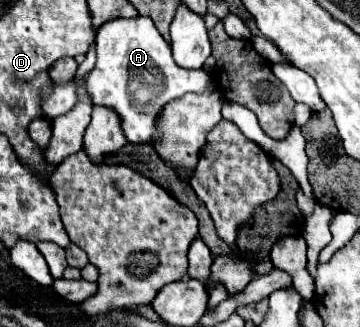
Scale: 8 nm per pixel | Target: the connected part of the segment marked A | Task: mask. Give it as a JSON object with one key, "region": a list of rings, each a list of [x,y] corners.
{"region":[[[146,16],[114,18],[100,24],[96,32],[98,60],[86,80],[86,90],[94,104],[110,106],[118,112],[128,142],[154,144],[158,138],[154,120],[166,102],[184,96],[186,92],[204,94],[214,90],[212,78],[204,68],[184,70],[174,62],[170,46]]]}

